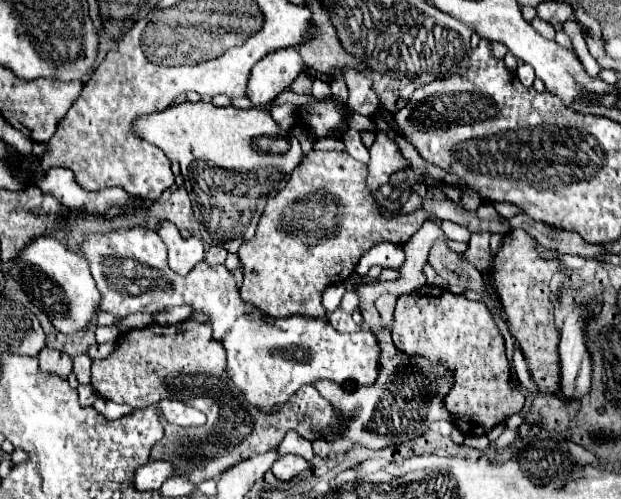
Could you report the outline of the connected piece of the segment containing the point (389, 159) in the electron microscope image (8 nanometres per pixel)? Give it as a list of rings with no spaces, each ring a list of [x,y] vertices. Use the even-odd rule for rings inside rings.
[[[376,131],[376,141],[370,147],[368,165],[368,187],[372,189],[372,193],[376,193],[380,185],[390,183],[390,177],[406,167],[410,167],[410,163],[400,153],[396,141],[388,137],[386,131]]]

